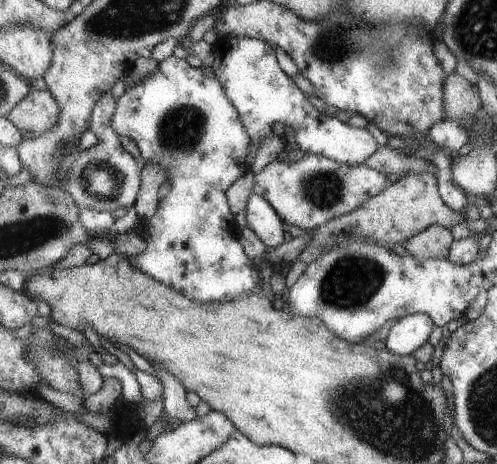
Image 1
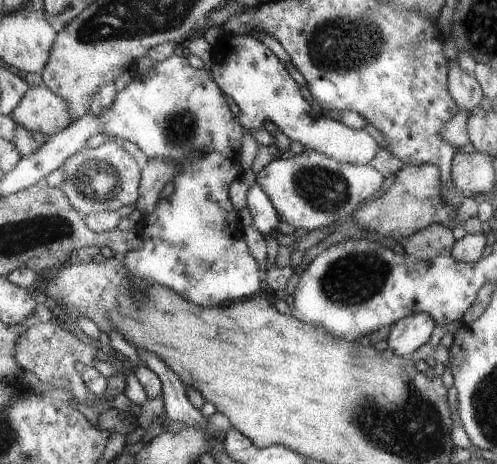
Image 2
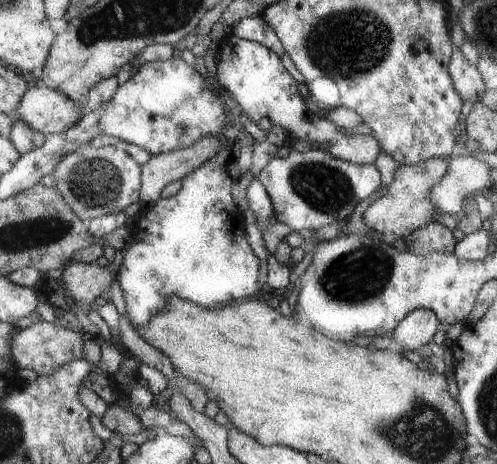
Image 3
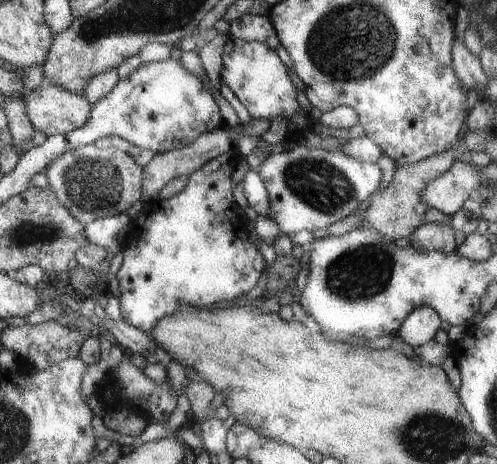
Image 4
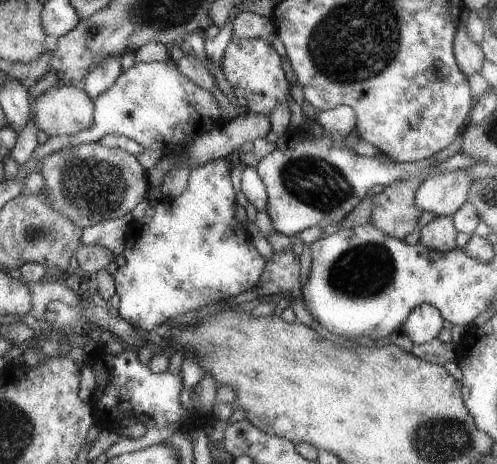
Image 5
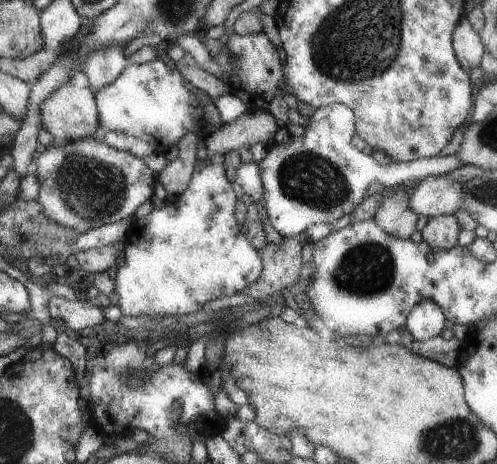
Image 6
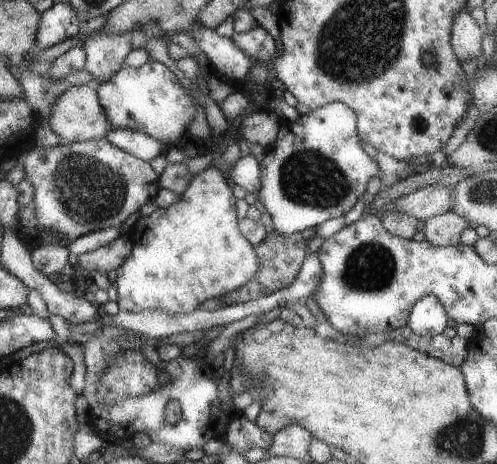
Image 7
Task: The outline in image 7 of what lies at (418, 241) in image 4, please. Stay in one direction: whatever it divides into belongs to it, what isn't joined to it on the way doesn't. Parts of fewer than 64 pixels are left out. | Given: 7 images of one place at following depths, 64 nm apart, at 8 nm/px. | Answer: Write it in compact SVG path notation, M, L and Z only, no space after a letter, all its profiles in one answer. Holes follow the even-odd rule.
M451 210L443 216L435 216L431 218L427 224L425 224L425 238L435 244L435 246L441 246L441 248L447 248L447 246L457 246L461 244L461 236L465 232L465 228L469 228L471 222L461 216L459 212Z

